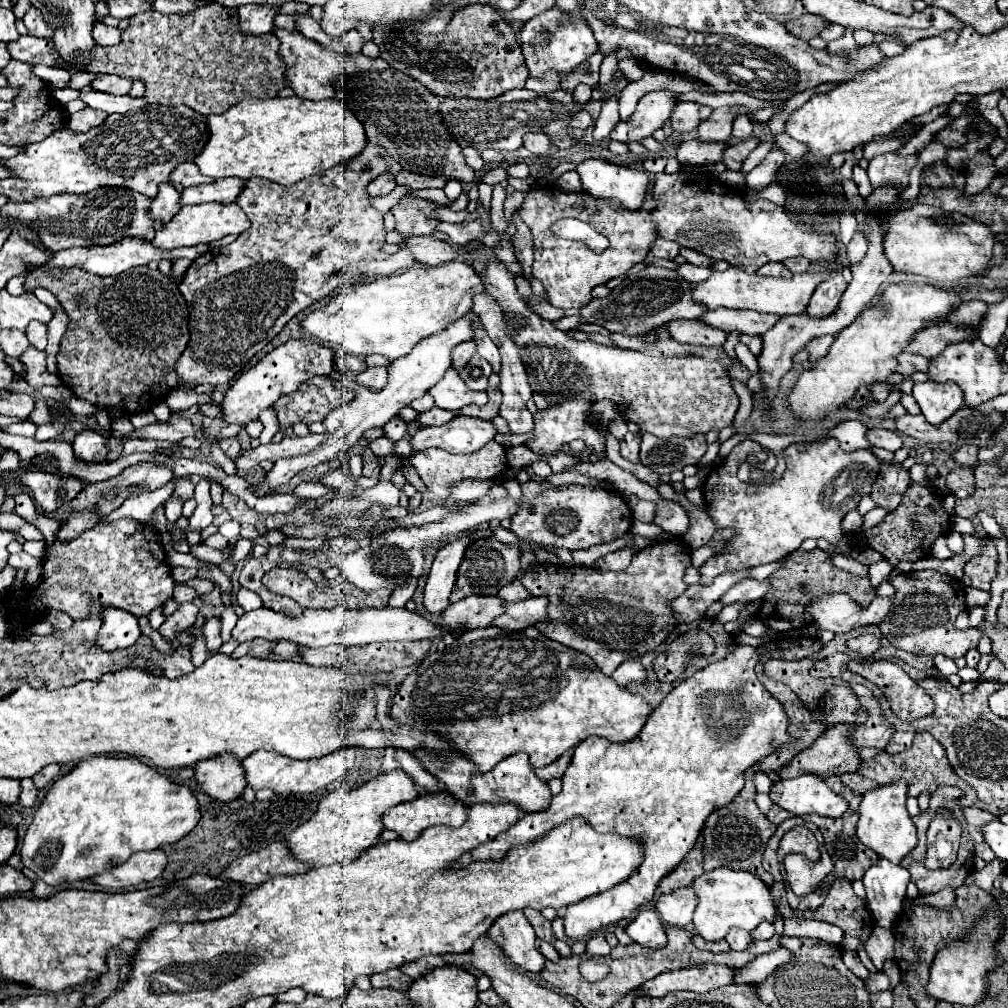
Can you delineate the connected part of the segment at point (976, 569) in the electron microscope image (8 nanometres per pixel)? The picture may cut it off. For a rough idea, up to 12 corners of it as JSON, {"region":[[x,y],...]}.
{"region":[[993,543],[965,565],[971,585],[989,591],[997,575],[997,551]]}

